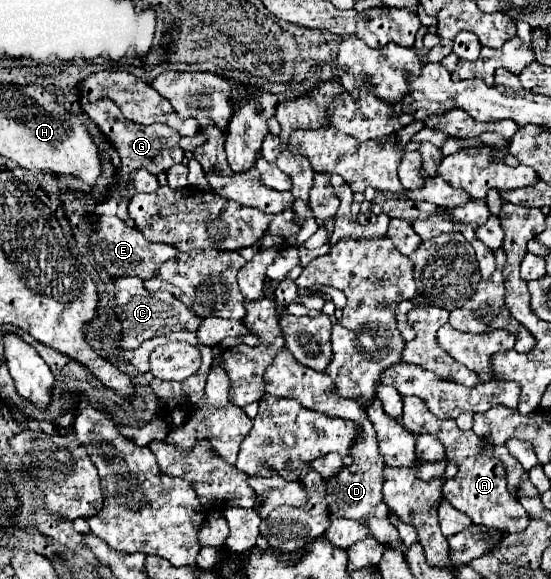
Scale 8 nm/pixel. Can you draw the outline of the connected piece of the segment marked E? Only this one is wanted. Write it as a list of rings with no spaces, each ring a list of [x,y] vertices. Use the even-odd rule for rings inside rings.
[[[96,216],[96,218],[98,218],[98,230],[90,230],[88,236],[96,262],[100,262],[100,266],[106,268],[110,276],[138,276],[146,280],[154,276],[158,266],[162,266],[166,260],[178,254],[178,250],[174,250],[172,246],[146,242],[144,234],[138,228],[130,228],[130,224],[120,220],[118,216]]]

